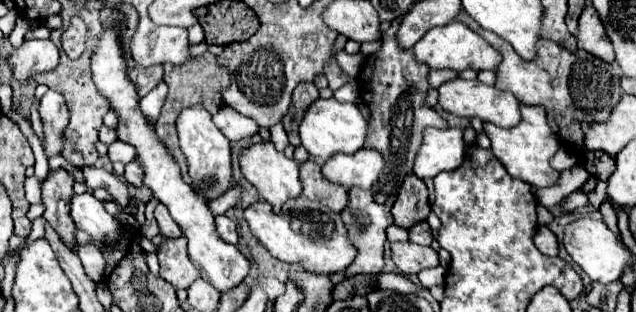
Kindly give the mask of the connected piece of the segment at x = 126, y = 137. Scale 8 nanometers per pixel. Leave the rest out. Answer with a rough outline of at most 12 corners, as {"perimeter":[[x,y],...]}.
{"perimeter":[[104,25],[92,77],[136,147],[144,185],[188,237],[188,255],[218,291],[248,275],[214,215],[180,177],[140,111],[118,33]]}

